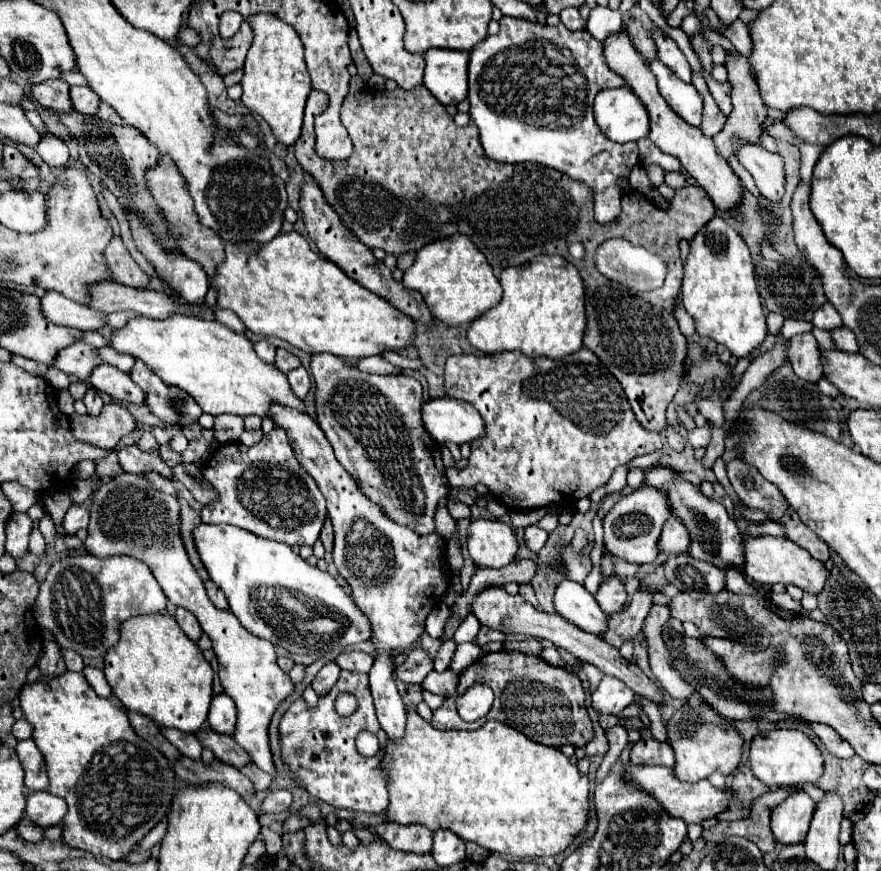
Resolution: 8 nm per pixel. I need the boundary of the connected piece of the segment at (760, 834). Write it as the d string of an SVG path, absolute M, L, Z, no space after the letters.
M788 785L788 787L776 787L774 791L764 793L760 799L756 799L752 803L750 819L734 821L734 835L740 835L740 837L754 841L762 853L774 851L776 839L774 839L774 833L770 829L772 807L778 805L780 801L784 801L784 797L788 797L800 789L802 789L800 785Z

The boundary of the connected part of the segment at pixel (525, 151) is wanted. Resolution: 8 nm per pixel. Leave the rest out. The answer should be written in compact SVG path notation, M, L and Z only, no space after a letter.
M502 17L500 19L500 33L494 35L494 37L486 37L484 41L480 41L480 45L476 45L472 51L470 51L470 91L468 91L468 99L470 99L470 117L472 121L476 123L476 127L480 129L480 141L482 141L482 147L486 151L488 157L492 157L494 161L500 161L500 163L524 163L524 161L530 161L530 163L542 163L546 167L552 167L556 171L562 171L566 173L568 177L576 179L576 181L584 181L588 187L594 189L594 213L596 213L596 219L600 223L610 223L616 219L616 215L620 213L620 197L622 197L622 191L620 191L620 185L618 181L628 177L632 167L636 167L640 163L640 157L638 157L638 145L636 143L614 143L610 141L596 125L594 121L594 113L592 113L592 103L594 103L594 97L598 91L602 89L610 89L610 87L622 87L624 85L624 79L614 73L608 63L606 63L606 57L604 57L604 45L600 41L596 41L588 31L570 31L566 29L562 23L552 27L552 25L540 25L540 23L530 23L528 19L516 19L516 17Z

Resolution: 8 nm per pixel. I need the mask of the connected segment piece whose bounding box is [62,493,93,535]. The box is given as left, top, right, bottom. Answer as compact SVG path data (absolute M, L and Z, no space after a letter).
M93 493L80 505L72 505L66 513L66 519L64 519L64 529L74 535L78 529L86 529L88 527L88 521L90 521L90 505L92 505Z

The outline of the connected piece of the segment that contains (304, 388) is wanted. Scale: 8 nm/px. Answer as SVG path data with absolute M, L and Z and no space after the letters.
M298 367L298 369L294 369L294 371L290 371L288 375L288 381L290 381L290 387L292 387L292 391L300 397L300 399L304 399L306 395L308 395L308 391L310 391L310 373L304 369L304 367Z

